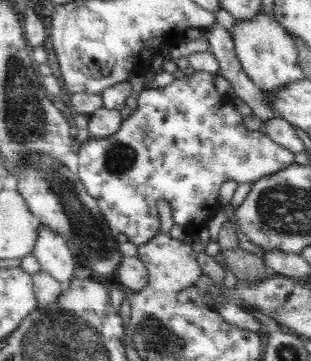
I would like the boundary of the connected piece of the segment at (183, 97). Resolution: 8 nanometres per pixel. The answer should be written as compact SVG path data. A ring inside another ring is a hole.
M194 71L190 78L178 77L165 87L143 89L137 96L139 108L133 115L123 119L116 134L107 138L90 137L79 143L78 174L89 193L99 200L100 210L112 231L123 233L130 243L138 248L155 239L157 234L156 207L160 199L167 200L172 206L175 224L188 231L204 226L223 206L218 202L218 194L224 182L233 180L254 183L263 176L282 171L293 163L293 152L276 144L261 130L246 130L240 116L224 116L226 98L216 88L219 72Z

